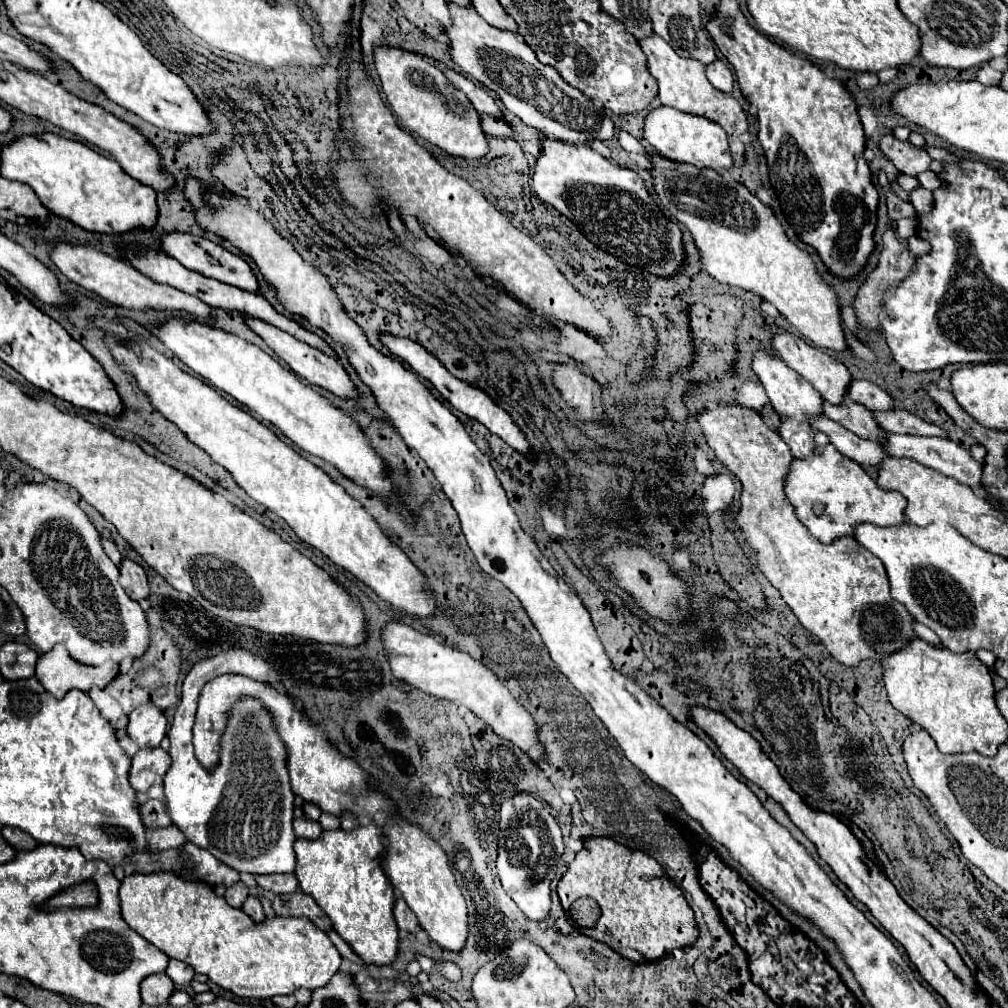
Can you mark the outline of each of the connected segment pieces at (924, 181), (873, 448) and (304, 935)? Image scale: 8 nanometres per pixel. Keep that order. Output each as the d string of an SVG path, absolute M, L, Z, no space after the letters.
M931 170L923 172L923 174L917 176L917 178L919 178L921 186L927 188L927 190L937 190L937 188L943 188L943 186L945 186L945 182L943 182L935 172L931 172Z
M817 414L817 416L809 416L813 430L823 432L829 436L829 440L833 442L833 446L847 458L851 458L853 462L865 466L865 468L877 468L877 458L885 458L887 454L871 440L863 440L857 438L857 434L845 430L841 424L837 424L835 420L827 418L825 414Z
M151 872L127 874L119 890L121 910L125 922L153 946L163 950L169 958L191 964L195 972L207 974L211 982L241 998L273 998L277 994L293 994L297 988L321 988L339 970L341 954L329 940L329 936L319 930L307 918L265 918L261 926L251 922L243 910L233 910L223 898L215 896L213 888L203 882L185 882L171 872Z

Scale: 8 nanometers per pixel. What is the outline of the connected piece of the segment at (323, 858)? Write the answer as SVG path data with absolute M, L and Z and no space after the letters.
M371 822L353 832L323 832L317 840L295 842L295 876L305 894L329 916L333 930L365 962L391 966L397 958L397 926L393 920L393 886L379 866L383 858L381 830Z

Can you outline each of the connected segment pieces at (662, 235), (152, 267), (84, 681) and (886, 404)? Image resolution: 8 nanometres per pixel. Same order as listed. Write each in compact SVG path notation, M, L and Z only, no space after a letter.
M541 138L539 142L541 154L531 178L537 198L555 206L605 252L639 252L639 260L649 262L649 272L659 276L671 276L679 270L683 264L681 230L663 216L633 170L611 164L583 144L555 138Z
M131 248L131 250L125 250L125 258L127 258L137 270L141 270L145 276L153 278L155 282L169 284L169 286L173 286L173 288L177 288L177 290L183 290L183 292L187 292L187 294L191 294L191 296L197 296L199 300L207 302L207 304L213 306L213 308L223 308L223 310L229 310L229 312L239 312L239 314L251 316L251 318L259 318L259 320L263 320L263 322L267 322L267 324L271 324L271 326L275 326L275 328L279 328L279 330L289 332L289 334L295 336L297 340L307 342L309 346L323 350L327 356L331 356L331 358L335 358L335 360L339 358L337 352L335 352L323 338L319 338L315 332L303 328L299 322L295 322L295 320L279 314L261 294L251 294L251 292L245 292L245 290L241 290L241 288L223 284L223 282L219 282L219 280L201 276L201 274L197 274L197 272L187 270L185 266L181 266L175 258L171 258L171 256L163 254L163 252L153 252L153 250L149 250L149 248L139 248L139 250Z
M63 644L53 646L37 660L37 680L53 696L63 698L67 690L89 690L91 684L103 688L117 676L117 664L109 662L103 666L83 666L75 662Z
M851 380L847 396L869 410L889 410L893 408L893 398L867 380Z

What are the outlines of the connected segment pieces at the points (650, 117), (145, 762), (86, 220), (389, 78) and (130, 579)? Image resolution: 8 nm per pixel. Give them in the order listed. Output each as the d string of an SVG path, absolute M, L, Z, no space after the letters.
M657 106L645 116L645 128L643 128L645 142L655 148L661 156L673 158L677 162L687 162L697 168L713 168L715 172L723 174L733 166L729 146L727 146L727 134L717 126L717 122L697 116L697 114L685 114L681 110L673 110L671 106Z
M139 750L131 760L129 782L137 792L147 792L153 784L163 784L163 776L171 766L171 758L165 750Z
M57 134L25 136L5 146L1 150L1 176L31 186L51 214L87 232L123 234L157 226L159 206L153 188L125 174L115 160L107 160L85 144Z
M387 46L373 50L373 62L381 80L383 94L405 130L421 136L423 140L453 156L481 158L487 154L487 138L481 130L477 110L435 64L425 62L413 52Z
M123 560L119 570L121 570L119 582L125 588L125 592L129 594L129 598L133 598L137 602L143 600L143 598L149 598L147 576L145 576L145 570L139 564L135 564L131 560Z

